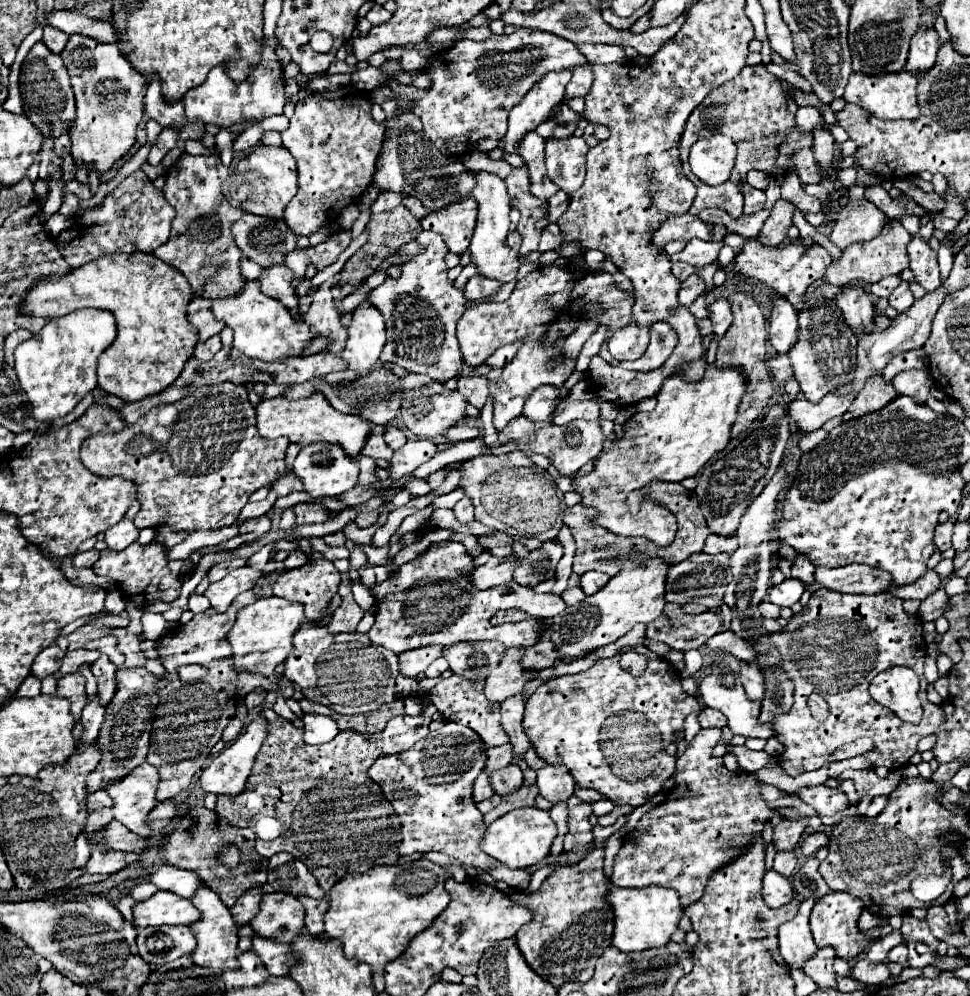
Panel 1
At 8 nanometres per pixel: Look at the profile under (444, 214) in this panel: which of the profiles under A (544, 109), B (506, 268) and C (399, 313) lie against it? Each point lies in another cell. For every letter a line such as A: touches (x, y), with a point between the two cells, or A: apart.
A: apart
B: touches (475, 220)
C: touches (441, 235)

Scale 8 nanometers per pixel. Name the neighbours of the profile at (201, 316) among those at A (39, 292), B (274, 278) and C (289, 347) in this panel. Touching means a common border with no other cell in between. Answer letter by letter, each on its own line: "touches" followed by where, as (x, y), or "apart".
A: touches (188, 319)
B: apart
C: touches (215, 316)

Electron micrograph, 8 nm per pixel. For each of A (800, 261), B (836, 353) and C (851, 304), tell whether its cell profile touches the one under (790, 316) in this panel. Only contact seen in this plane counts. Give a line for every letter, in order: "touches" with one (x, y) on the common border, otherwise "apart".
A: touches (788, 300)
B: touches (797, 332)
C: apart

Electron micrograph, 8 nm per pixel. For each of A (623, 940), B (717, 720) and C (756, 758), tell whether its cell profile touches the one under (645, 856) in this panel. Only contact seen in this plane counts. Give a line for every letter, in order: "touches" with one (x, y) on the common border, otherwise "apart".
A: touches (654, 884)
B: touches (711, 727)
C: touches (746, 771)

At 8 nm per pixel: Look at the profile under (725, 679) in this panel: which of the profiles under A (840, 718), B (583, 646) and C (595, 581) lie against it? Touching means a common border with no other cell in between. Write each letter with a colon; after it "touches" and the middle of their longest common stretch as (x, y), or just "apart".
A: touches (729, 653)
B: apart
C: apart

